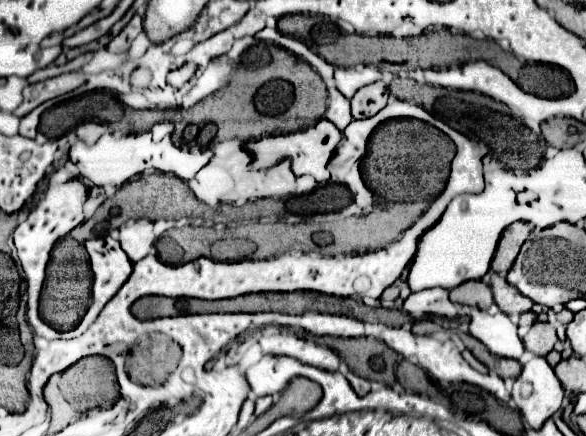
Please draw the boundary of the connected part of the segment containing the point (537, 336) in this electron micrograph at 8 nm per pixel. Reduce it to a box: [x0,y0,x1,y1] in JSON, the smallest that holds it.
[527,322,557,356]

